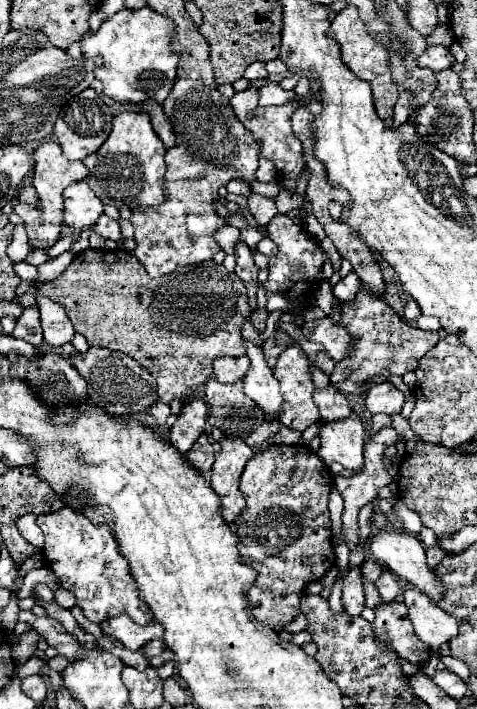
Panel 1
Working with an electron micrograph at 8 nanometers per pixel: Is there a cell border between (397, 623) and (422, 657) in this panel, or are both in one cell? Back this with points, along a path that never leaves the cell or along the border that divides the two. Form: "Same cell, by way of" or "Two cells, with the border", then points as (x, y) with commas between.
Same cell, by way of (402, 646)

